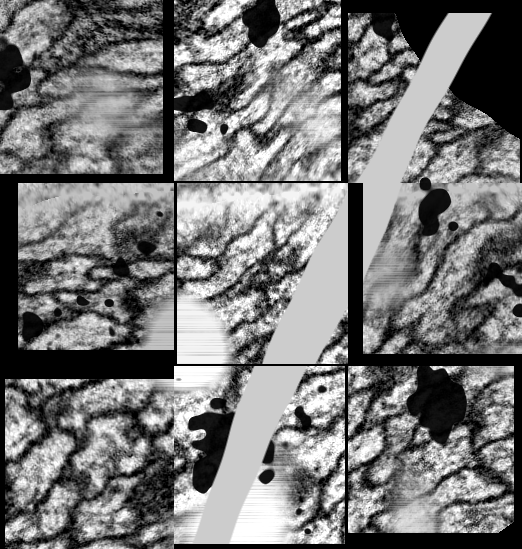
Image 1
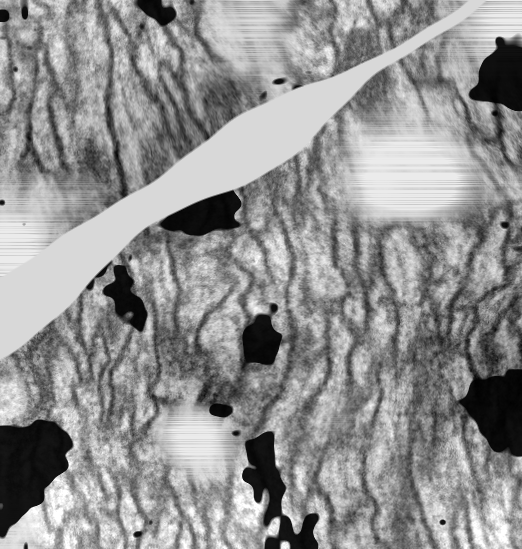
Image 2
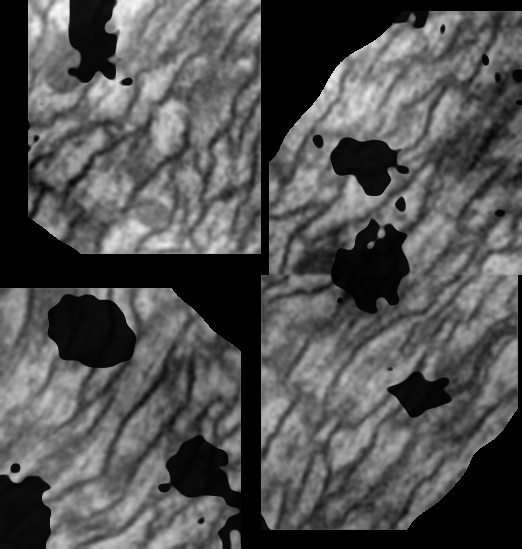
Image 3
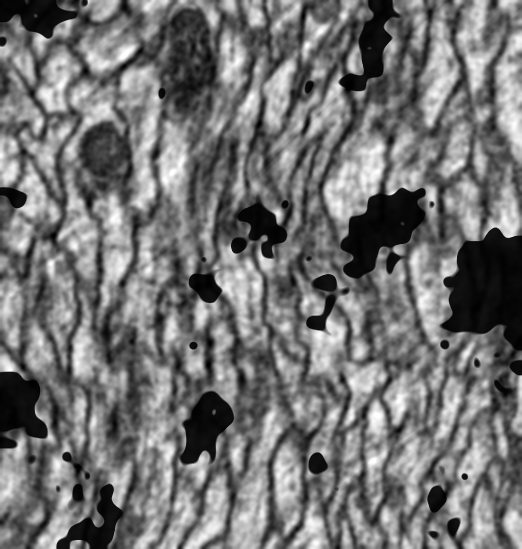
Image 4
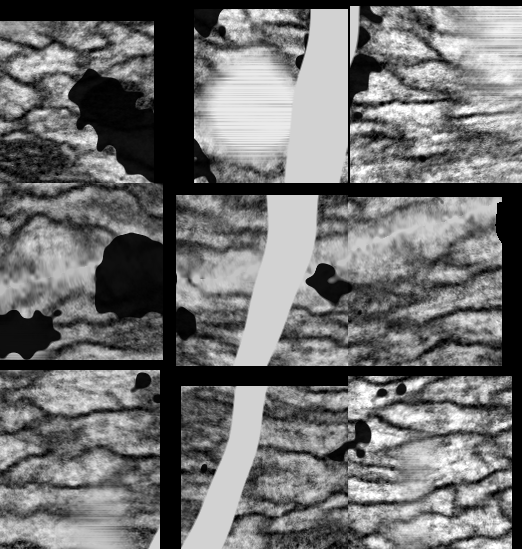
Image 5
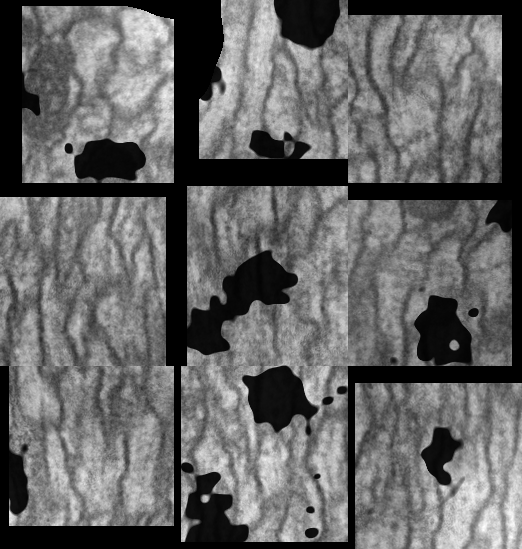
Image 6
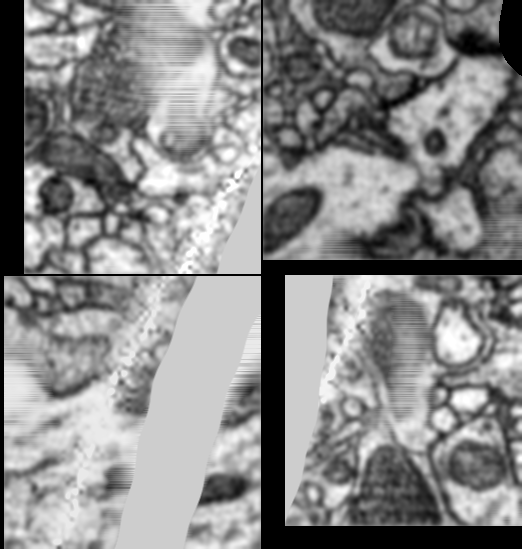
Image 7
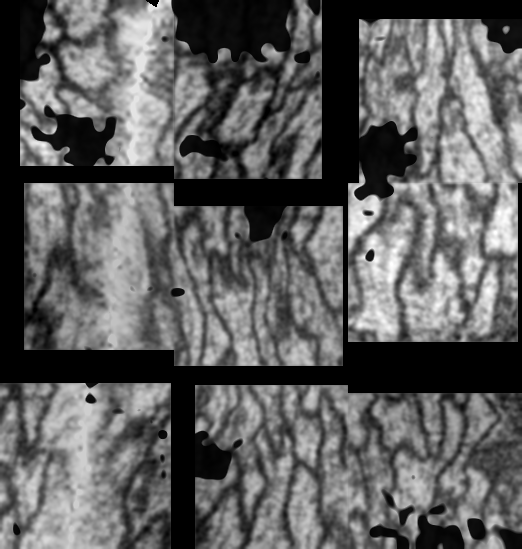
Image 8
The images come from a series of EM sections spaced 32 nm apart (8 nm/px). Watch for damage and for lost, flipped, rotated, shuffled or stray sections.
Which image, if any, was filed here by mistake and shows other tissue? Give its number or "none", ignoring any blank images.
7

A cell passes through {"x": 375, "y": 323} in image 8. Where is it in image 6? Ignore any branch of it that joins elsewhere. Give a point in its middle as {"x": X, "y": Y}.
{"x": 137, "y": 488}

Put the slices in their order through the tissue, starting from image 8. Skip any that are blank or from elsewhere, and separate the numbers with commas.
8, 6, 5, 4, 3, 2, 1

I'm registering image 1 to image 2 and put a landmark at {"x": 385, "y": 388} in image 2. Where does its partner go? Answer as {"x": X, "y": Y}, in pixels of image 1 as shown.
{"x": 423, "y": 296}

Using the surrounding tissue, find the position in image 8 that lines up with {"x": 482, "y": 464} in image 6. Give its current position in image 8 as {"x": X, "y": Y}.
{"x": 216, "y": 276}

